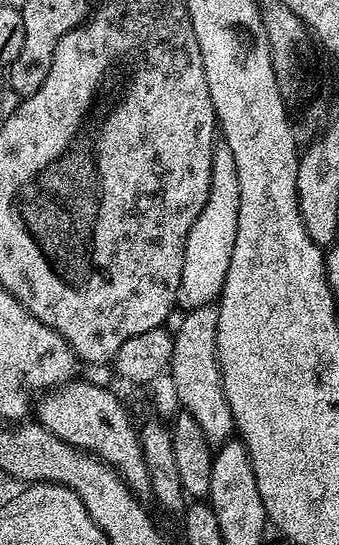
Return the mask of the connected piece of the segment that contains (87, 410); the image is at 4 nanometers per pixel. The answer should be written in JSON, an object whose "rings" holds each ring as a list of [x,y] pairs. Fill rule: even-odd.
{"rings":[[[72,379],[40,396],[33,413],[38,424],[43,425],[57,439],[98,457],[111,466],[136,495],[150,494],[149,471],[139,446],[136,422],[131,422],[127,409],[107,389],[91,381]]]}

